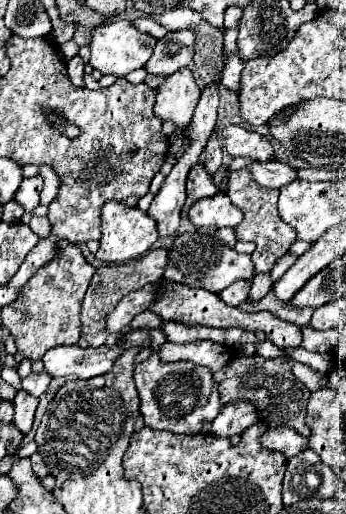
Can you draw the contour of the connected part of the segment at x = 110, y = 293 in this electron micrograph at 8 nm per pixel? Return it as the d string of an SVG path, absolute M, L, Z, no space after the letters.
M152 249L146 255L138 257L136 261L116 263L116 265L104 265L96 269L92 283L84 295L82 301L82 335L78 345L80 347L98 347L106 341L108 329L106 329L106 317L114 311L118 301L128 295L130 291L136 291L144 287L146 283L158 283L164 277L164 267L168 265L168 249Z

